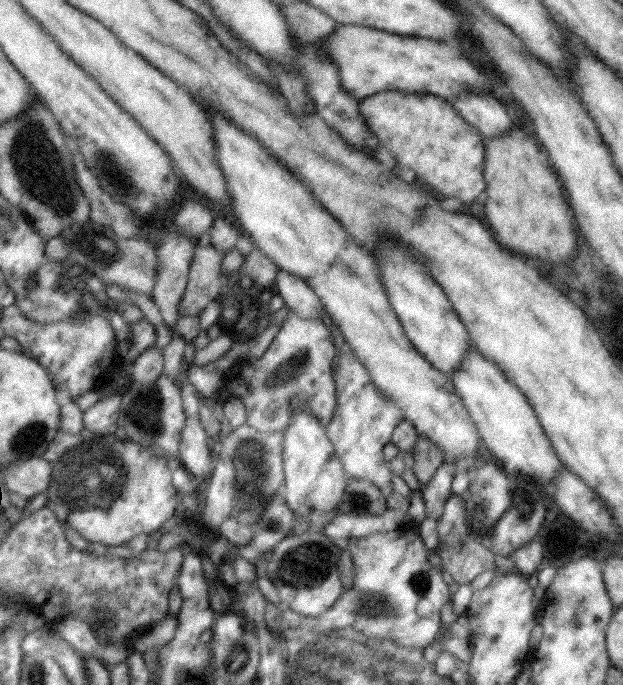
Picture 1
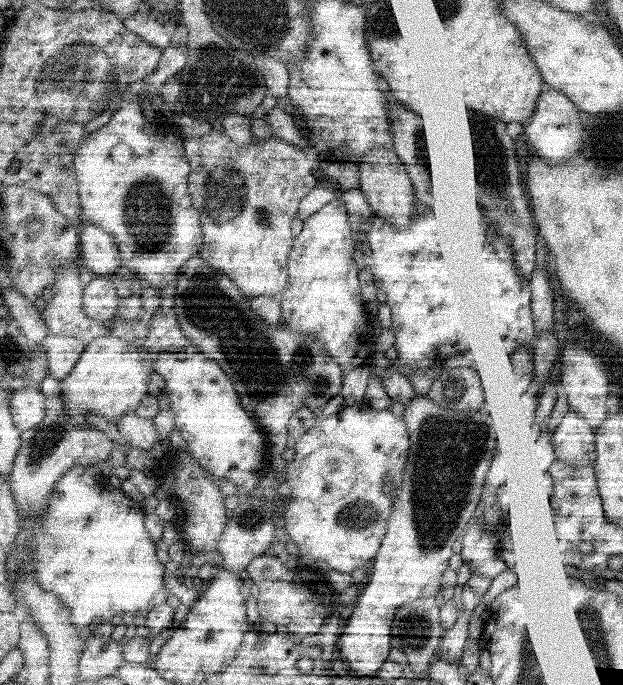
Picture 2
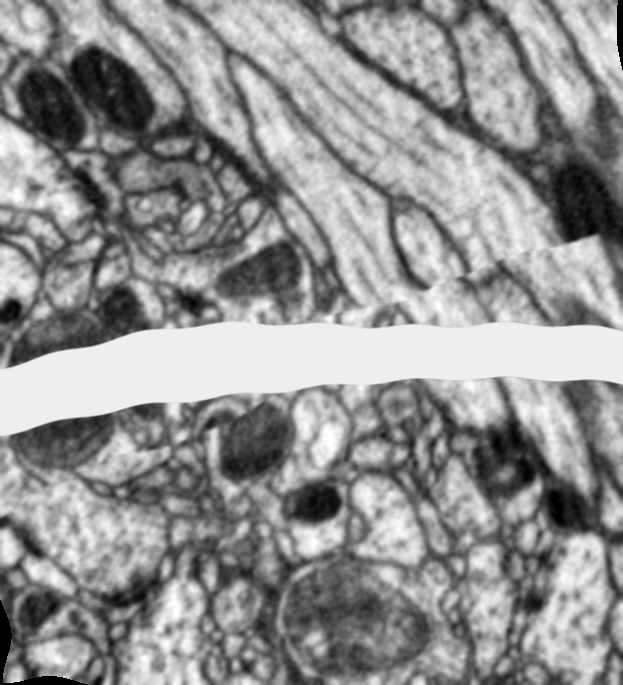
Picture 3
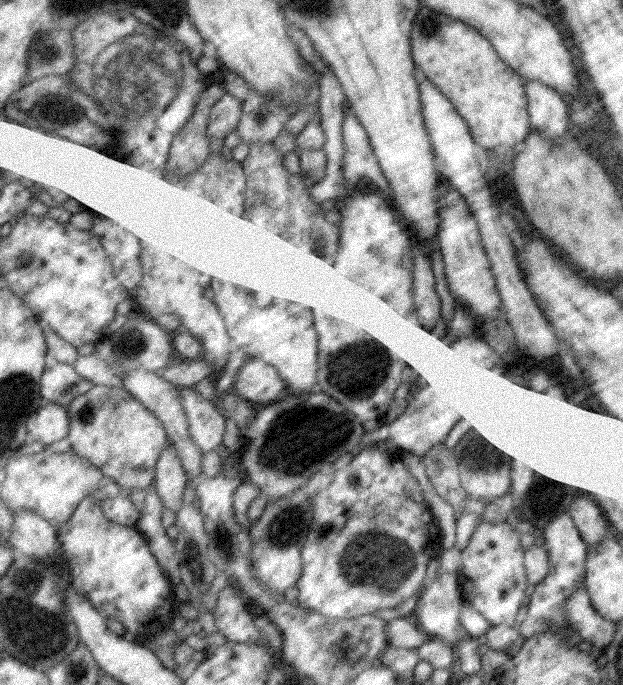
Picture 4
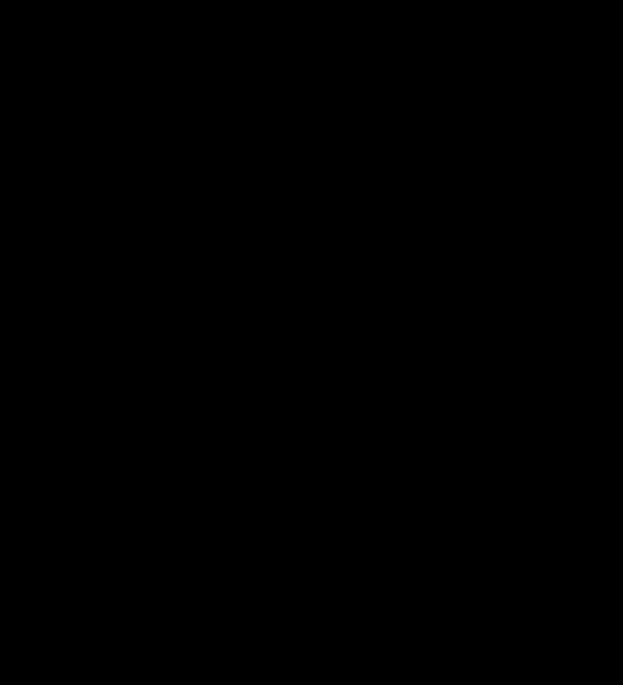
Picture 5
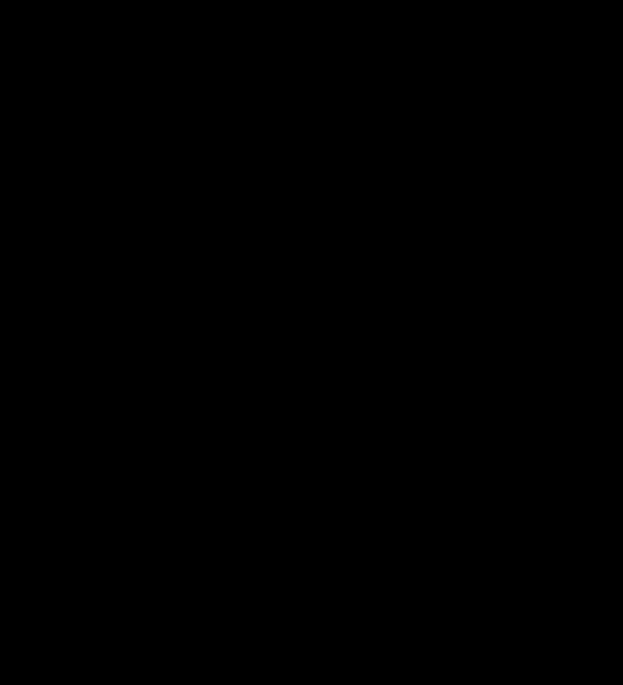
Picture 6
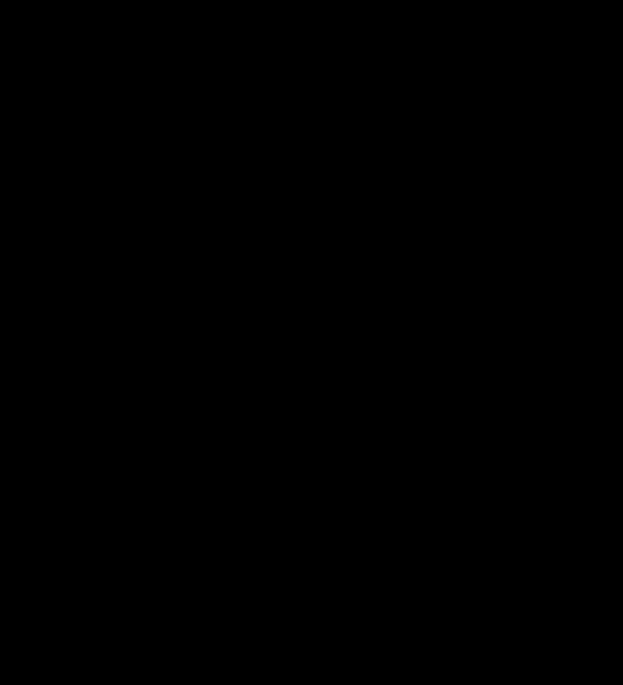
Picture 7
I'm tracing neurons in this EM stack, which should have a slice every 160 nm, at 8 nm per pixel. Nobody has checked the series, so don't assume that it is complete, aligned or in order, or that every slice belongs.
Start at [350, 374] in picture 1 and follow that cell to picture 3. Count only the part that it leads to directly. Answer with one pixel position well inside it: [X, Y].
[359, 390]

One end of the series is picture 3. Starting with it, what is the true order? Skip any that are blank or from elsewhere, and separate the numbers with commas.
3, 1, 4, 2

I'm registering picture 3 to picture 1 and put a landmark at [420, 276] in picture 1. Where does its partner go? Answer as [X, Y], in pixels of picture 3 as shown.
[400, 181]

